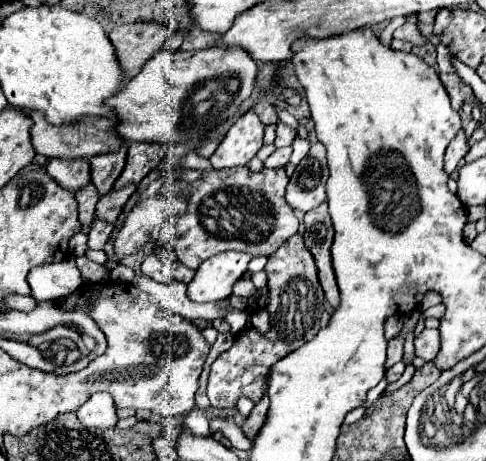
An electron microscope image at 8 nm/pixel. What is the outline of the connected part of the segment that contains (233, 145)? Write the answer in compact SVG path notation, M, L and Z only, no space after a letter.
M254 110L240 116L238 122L226 132L216 152L212 154L210 158L212 168L220 170L220 168L246 166L260 150L262 134L264 126L260 124L260 118L254 114Z

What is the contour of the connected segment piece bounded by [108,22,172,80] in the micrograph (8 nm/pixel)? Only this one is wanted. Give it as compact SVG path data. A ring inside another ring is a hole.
M136 22L114 26L110 30L108 38L114 44L126 80L134 78L142 70L144 62L162 48L170 34L172 30L168 30L162 22Z

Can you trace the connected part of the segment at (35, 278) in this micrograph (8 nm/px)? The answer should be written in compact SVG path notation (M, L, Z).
M74 258L62 260L58 264L46 264L32 268L28 274L28 284L32 288L32 296L42 300L60 300L76 292L82 284L80 270L74 264Z

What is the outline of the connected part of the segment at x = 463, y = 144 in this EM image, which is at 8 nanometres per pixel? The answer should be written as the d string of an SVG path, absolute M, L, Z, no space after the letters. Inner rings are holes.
M460 130L460 134L456 134L456 138L454 138L454 140L448 144L448 148L446 148L444 168L446 168L448 174L452 174L452 172L458 168L460 160L462 160L464 154L468 152L468 148L470 148L470 144L468 144L468 140L466 140L466 136L464 136L464 130Z

